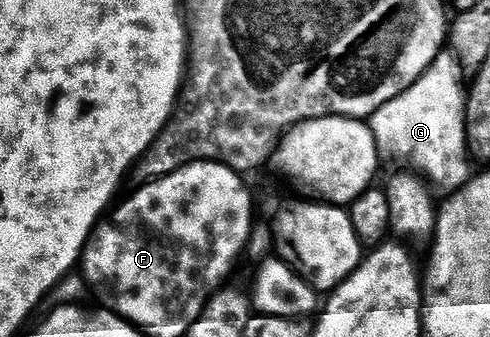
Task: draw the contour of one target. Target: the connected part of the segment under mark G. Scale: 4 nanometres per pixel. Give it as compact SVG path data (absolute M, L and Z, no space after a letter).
M443 49L434 63L404 93L388 101L371 115L368 126L383 156L407 159L418 171L423 171L446 193L453 193L469 184L472 154L466 134L467 92L462 91L463 64L453 50Z

